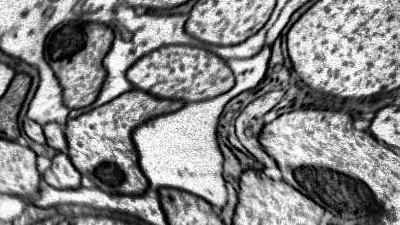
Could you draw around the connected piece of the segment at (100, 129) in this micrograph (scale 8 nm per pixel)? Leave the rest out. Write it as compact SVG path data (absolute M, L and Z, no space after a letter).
M130 90L122 96L114 98L108 104L92 108L82 116L68 120L66 124L66 140L68 140L68 156L76 170L90 178L98 188L110 194L142 194L148 188L148 180L138 166L138 152L132 142L132 130L152 116L162 116L176 112L184 106L180 100L162 100L142 90Z

